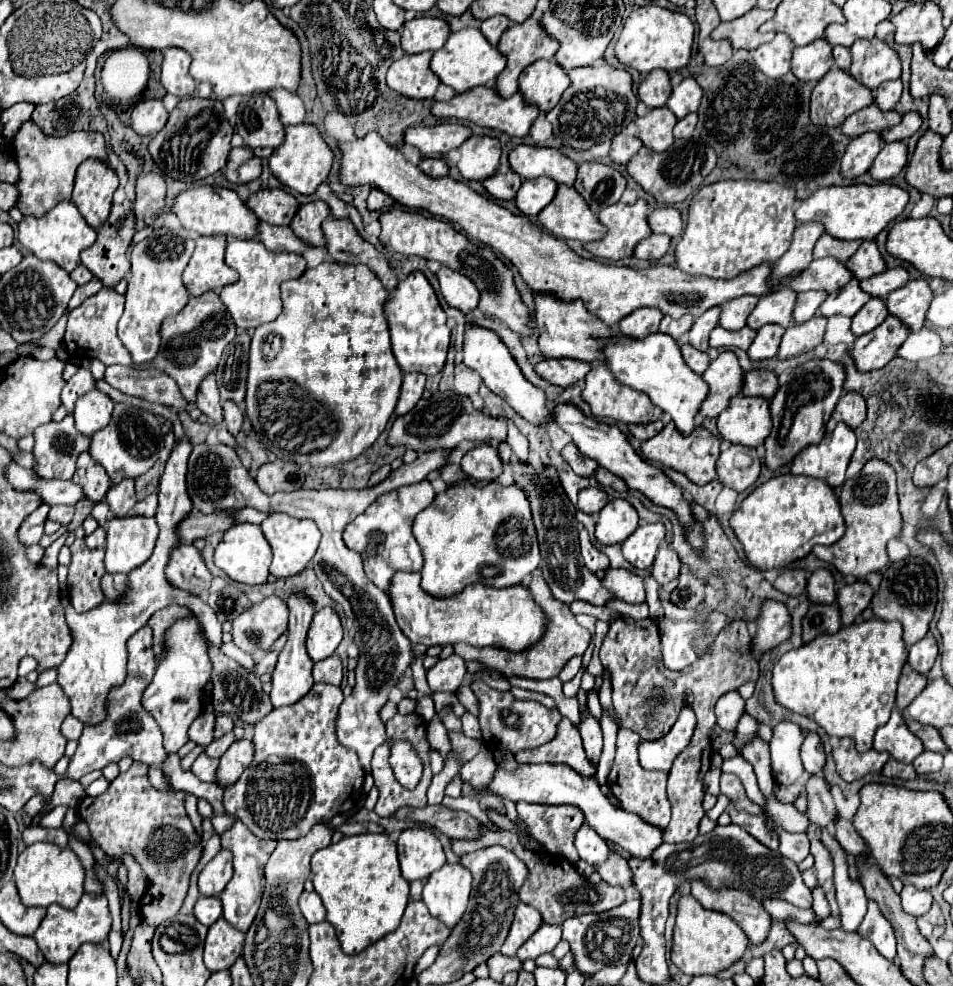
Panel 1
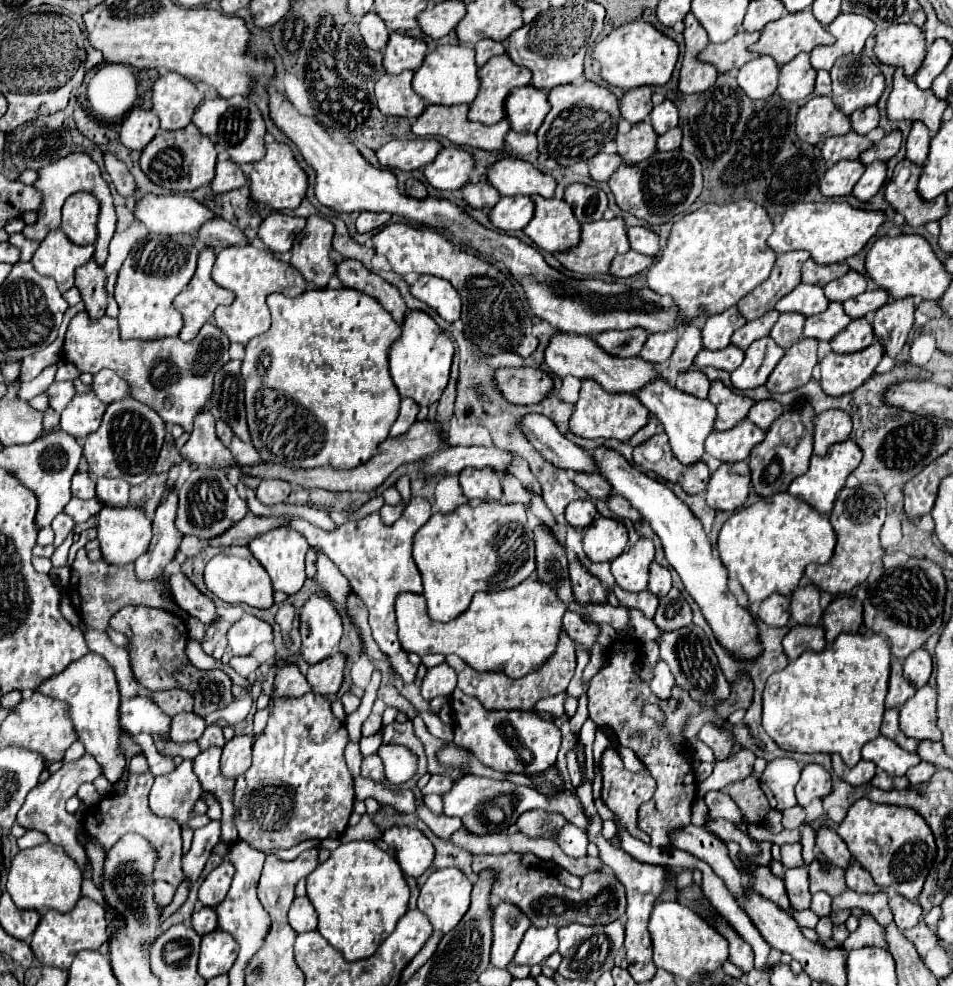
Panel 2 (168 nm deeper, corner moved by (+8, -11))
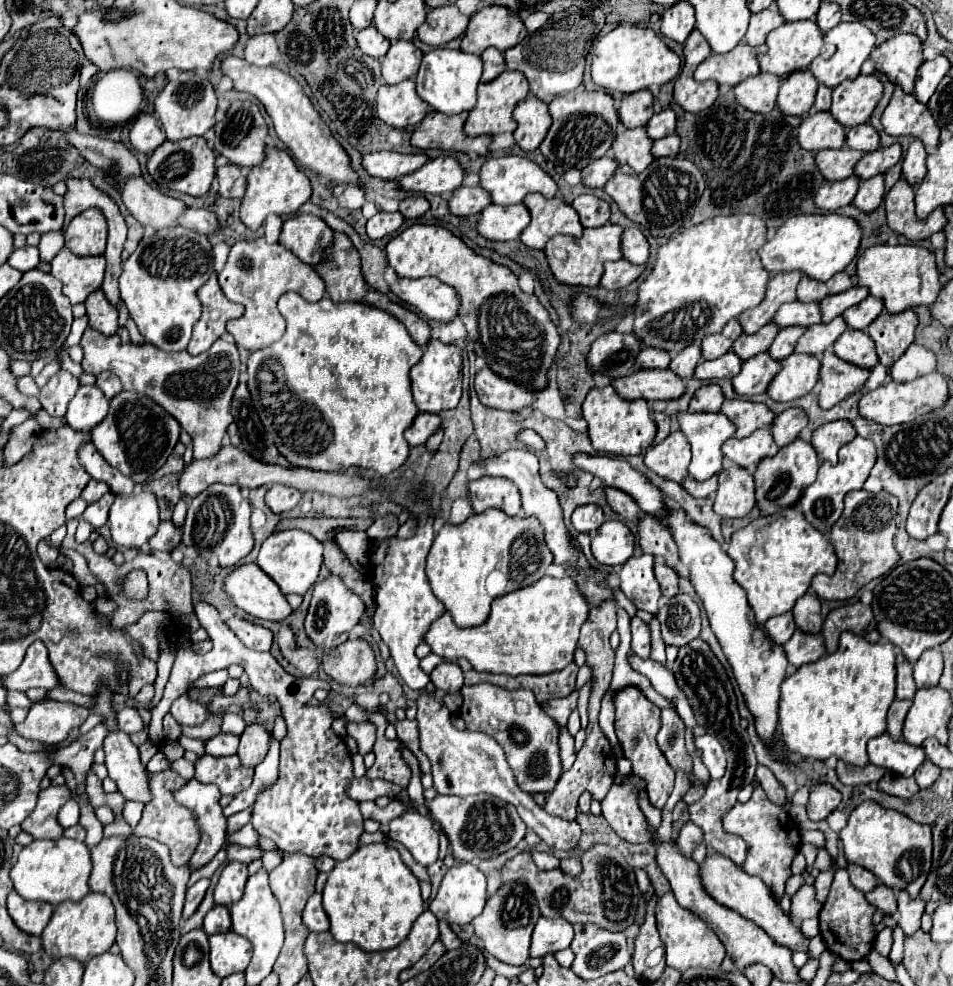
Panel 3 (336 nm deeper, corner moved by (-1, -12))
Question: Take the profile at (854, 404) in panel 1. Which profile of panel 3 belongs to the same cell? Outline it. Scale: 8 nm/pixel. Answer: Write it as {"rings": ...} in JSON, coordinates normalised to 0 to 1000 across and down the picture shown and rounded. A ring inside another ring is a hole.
{"rings":[[[875,427],[875,429],[867,429],[863,433],[858,433],[852,439],[852,451],[858,459],[858,463],[863,468],[871,468],[871,470],[879,470],[879,455],[888,449],[892,449],[898,443],[896,431],[892,431],[890,427]]]}

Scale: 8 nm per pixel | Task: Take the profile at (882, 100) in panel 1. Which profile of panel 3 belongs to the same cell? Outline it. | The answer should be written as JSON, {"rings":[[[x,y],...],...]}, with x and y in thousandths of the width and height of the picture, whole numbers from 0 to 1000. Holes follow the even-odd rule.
{"rings":[[[907,125],[907,127],[890,131],[888,147],[894,151],[905,151],[905,153],[913,155],[913,153],[919,153],[923,149],[923,137],[913,125]]]}

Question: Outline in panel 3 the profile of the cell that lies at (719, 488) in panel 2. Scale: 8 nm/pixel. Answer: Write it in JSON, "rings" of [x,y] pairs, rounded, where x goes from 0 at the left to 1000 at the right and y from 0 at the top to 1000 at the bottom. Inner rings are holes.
{"rings":[[[766,474],[756,478],[756,492],[749,506],[749,518],[756,524],[781,524],[793,512],[791,484],[781,474]]]}

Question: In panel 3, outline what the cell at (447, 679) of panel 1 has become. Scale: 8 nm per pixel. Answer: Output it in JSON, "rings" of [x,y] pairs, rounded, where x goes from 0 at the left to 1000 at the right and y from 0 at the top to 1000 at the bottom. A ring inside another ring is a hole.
{"rings":[[[464,670],[451,683],[451,689],[453,689],[455,697],[466,701],[466,703],[481,703],[483,697],[487,695],[487,683],[485,683],[485,678],[478,672],[474,672],[474,670]]]}

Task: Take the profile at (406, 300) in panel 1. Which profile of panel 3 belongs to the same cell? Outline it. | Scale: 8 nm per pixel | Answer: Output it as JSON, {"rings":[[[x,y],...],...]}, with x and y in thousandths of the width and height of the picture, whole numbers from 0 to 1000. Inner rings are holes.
{"rings":[[[453,342],[447,352],[443,352],[443,364],[437,368],[430,376],[430,386],[432,386],[432,401],[439,417],[447,419],[462,419],[466,415],[476,415],[483,407],[485,401],[485,354],[466,348],[458,342]]]}

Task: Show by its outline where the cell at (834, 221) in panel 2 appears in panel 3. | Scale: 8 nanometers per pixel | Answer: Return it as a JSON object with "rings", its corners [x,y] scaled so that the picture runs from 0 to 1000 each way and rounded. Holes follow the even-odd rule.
{"rings":[[[879,216],[869,218],[833,218],[816,230],[814,238],[804,244],[795,255],[800,269],[810,277],[839,273],[844,279],[860,285],[869,285],[875,277],[888,273],[888,269],[898,261],[905,244],[905,230],[898,222]]]}

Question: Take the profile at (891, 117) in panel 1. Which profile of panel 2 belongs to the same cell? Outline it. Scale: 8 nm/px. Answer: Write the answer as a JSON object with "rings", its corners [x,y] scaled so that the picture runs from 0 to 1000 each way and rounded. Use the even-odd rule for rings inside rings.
{"rings":[[[887,136],[885,140],[868,140],[861,148],[861,160],[866,164],[880,164],[880,162],[899,162],[906,152],[910,152],[914,144],[910,140],[903,140],[901,136]]]}

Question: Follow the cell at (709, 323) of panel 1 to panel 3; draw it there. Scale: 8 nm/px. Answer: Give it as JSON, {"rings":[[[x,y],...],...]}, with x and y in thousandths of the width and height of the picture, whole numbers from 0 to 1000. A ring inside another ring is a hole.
{"rings":[[[726,348],[724,352],[716,354],[716,356],[705,364],[703,374],[705,374],[711,382],[716,382],[716,384],[724,384],[724,382],[728,380],[728,374],[730,374],[730,370],[732,370],[735,366],[737,366],[737,354],[735,354],[735,350]]]}

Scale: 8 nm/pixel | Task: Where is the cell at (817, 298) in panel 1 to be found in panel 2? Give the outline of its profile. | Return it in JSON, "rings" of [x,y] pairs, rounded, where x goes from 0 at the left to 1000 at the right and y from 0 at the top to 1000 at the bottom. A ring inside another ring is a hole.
{"rings":[[[820,318],[815,329],[809,335],[809,343],[820,351],[820,353],[830,353],[834,347],[841,345],[841,331],[845,323],[836,323],[836,318]]]}

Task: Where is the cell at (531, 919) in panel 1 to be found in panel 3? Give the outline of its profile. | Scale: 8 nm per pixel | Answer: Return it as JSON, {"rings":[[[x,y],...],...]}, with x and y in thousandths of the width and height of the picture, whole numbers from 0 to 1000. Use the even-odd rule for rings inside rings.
{"rings":[[[533,896],[527,898],[518,910],[512,912],[508,924],[502,932],[495,934],[499,950],[506,954],[508,962],[533,979],[550,979],[554,975],[554,960],[556,960],[556,948],[567,932],[565,918],[556,904],[546,896]]]}

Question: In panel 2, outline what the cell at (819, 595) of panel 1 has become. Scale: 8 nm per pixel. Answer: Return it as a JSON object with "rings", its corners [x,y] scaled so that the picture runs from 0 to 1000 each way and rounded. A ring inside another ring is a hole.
{"rings":[[[855,594],[847,596],[836,596],[830,604],[830,629],[834,633],[849,633],[857,635],[861,631],[861,615],[859,615],[859,604],[861,600]]]}

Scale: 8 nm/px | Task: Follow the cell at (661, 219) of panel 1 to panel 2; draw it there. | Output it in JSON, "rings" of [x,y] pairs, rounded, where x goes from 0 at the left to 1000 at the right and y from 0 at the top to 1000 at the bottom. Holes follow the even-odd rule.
{"rings":[[[664,229],[658,233],[658,241],[660,241],[660,249],[662,254],[677,258],[677,260],[687,260],[692,254],[692,239],[675,229]]]}

